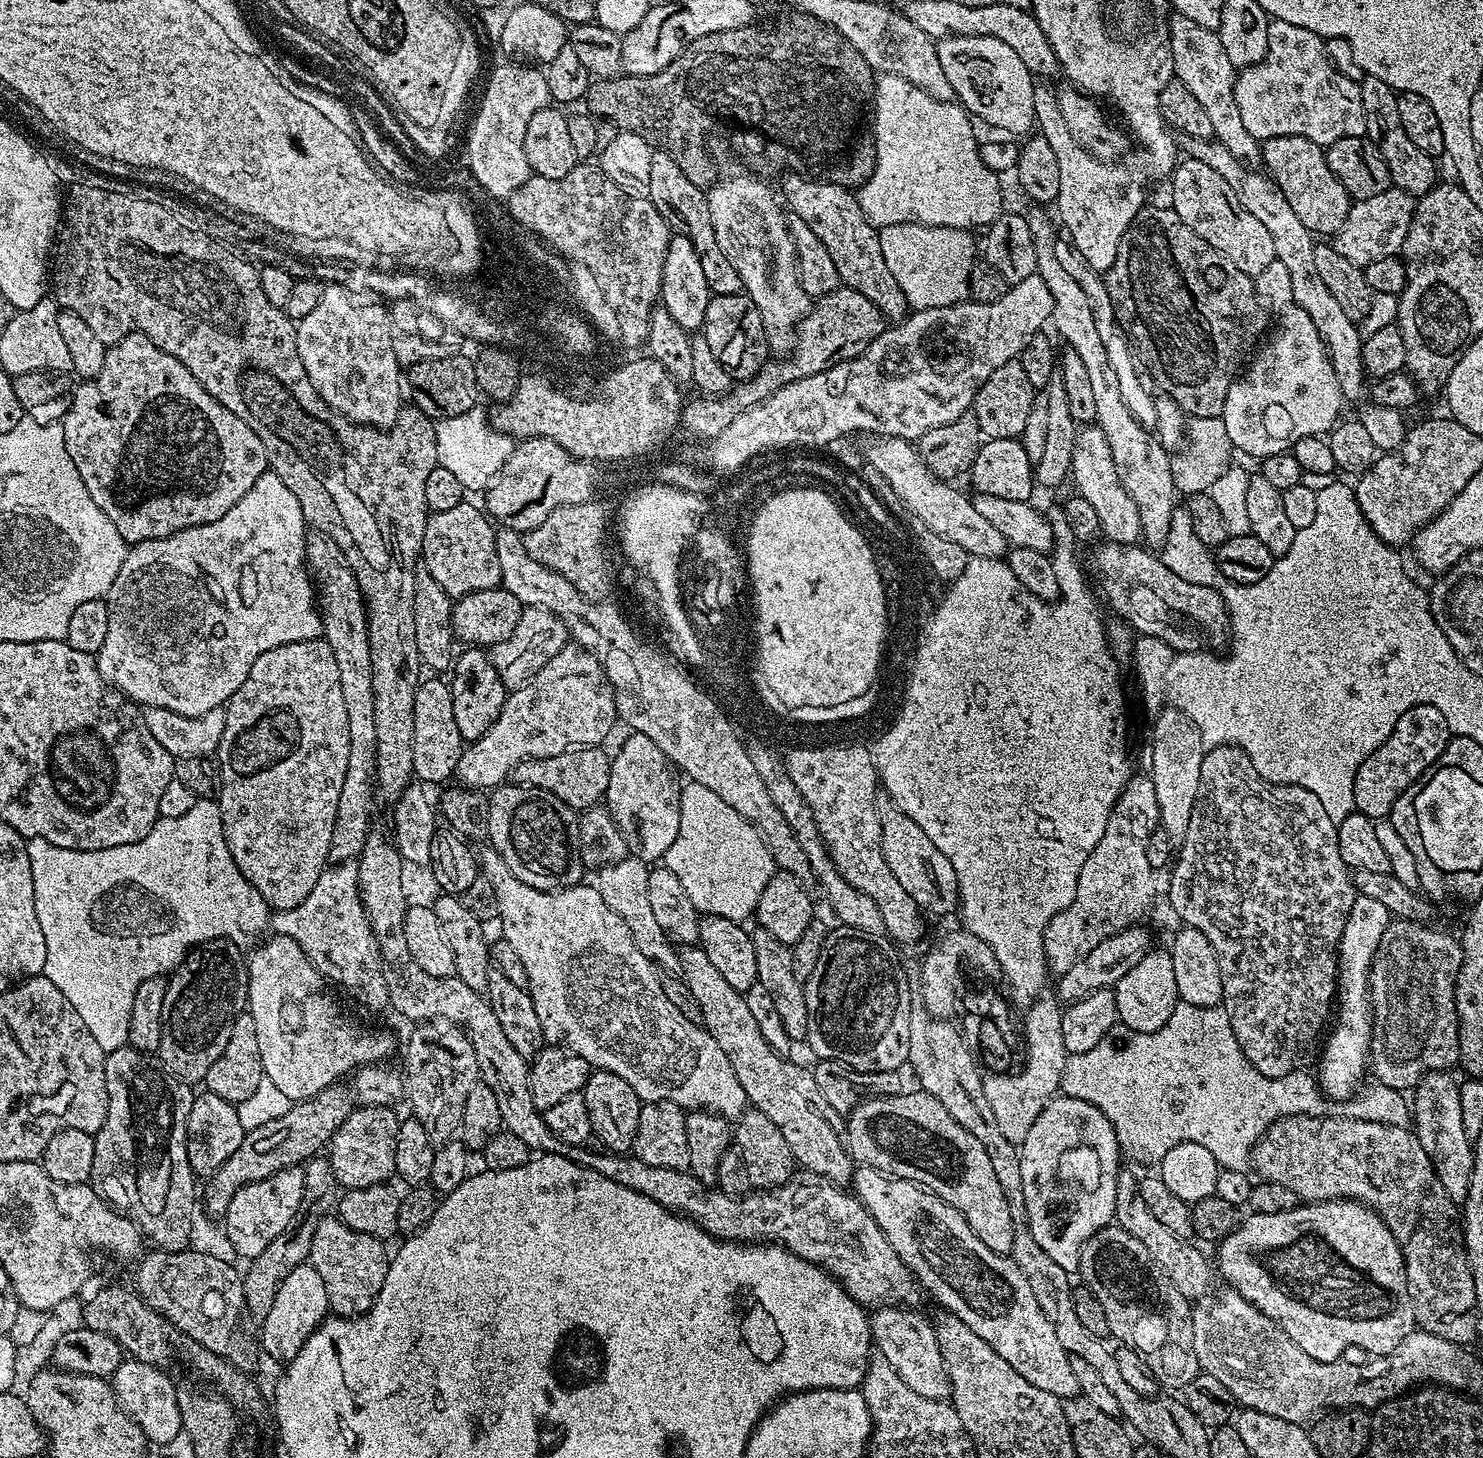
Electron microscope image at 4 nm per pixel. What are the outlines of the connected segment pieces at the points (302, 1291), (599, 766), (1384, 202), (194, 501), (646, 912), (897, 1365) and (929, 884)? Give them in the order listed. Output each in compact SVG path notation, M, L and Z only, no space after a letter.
M308 1262L295 1267L286 1276L286 1280L279 1284L270 1313L262 1318L260 1345L263 1353L281 1362L293 1360L310 1334L327 1317L330 1310L328 1304L329 1296L326 1294L325 1282L322 1281L320 1272Z
M600 746L574 748L550 758L523 760L512 772L511 783L554 794L554 798L566 802L566 806L577 810L599 805L608 795L610 770L612 769L612 756L604 753L604 750Z
M1395 186L1382 190L1382 194L1377 194L1374 198L1355 201L1348 209L1346 222L1334 237L1338 254L1363 269L1370 262L1378 262L1378 258L1400 256L1404 251L1416 203L1410 193Z
M132 332L105 351L102 370L96 376L80 382L76 393L72 396L72 405L69 406L68 413L62 417L62 423L66 450L78 470L86 490L90 490L90 498L94 498L98 507L114 522L118 534L122 534L122 538L129 546L141 544L147 540L173 536L175 532L181 532L194 526L218 522L218 518L222 518L222 514L226 514L226 510L230 510L230 506L234 506L234 502L238 502L238 498L242 498L242 494L246 494L246 490L250 490L250 486L254 486L254 482L258 482L260 475L269 471L268 455L266 446L262 446L262 438L258 438L258 434L254 434L254 430L250 430L250 426L246 426L246 422L242 422L242 418L230 414L230 410L226 410L226 406L219 404L200 385L198 378L194 378L194 374L190 374L190 370L186 370L186 366L182 366L182 362L178 362L178 358L174 358L166 350L154 346L154 342L150 342L150 338L146 338L141 332Z
M635 858L614 862L595 873L594 887L602 894L602 902L606 902L606 906L610 906L610 910L614 910L614 914L618 914L618 918L622 918L622 922L626 922L638 950L642 954L646 954L653 965L659 966L661 969L664 967L667 975L679 977L680 958L677 949L665 936L662 926L658 926L658 921L654 919L650 907L650 897L646 887L650 883L649 871L649 865Z
M880 1306L871 1313L872 1342L875 1351L894 1366L898 1378L910 1386L922 1398L947 1401L952 1394L950 1378L942 1362L942 1350L938 1350L938 1338L933 1321L912 1306Z
M887 807L880 808L880 825L882 826L880 849L882 858L886 858L886 866L890 866L890 871L902 886L902 890L906 890L906 894L910 894L910 898L914 898L914 902L920 907L921 912L929 917L948 916L951 912L953 915L960 907L960 891L954 874L954 866L950 866L950 860L946 858L946 854L942 854L942 850L938 850L934 846L934 842L930 842L930 838L926 838L926 834L922 834L922 826L918 826L918 822L914 822L914 818L910 818L900 808Z

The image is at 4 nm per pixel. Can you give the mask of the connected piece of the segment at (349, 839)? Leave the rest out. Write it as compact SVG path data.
M315 530L305 531L304 534L304 559L307 567L310 569L311 579L314 581L315 591L318 593L318 611L324 622L323 639L328 641L330 650L334 650L334 662L338 662L338 682L342 686L342 699L346 706L346 718L348 719L348 729L350 730L350 754L346 758L346 778L342 778L342 791L338 794L338 814L334 818L334 831L330 838L330 854L329 861L332 864L344 864L348 860L356 860L360 855L362 846L366 846L366 838L373 829L370 822L369 813L372 810L370 804L373 796L374 800L374 777L376 774L376 731L374 730L374 666L370 666L370 642L368 641L368 609L364 607L364 595L358 586L358 578L354 578L354 570L350 570L350 566L346 562L346 554L342 554L342 550L338 550L338 542L334 542L334 538L330 538L326 534Z

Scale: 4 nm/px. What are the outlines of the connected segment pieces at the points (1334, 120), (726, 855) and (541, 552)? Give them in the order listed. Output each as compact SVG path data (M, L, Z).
M1272 20L1269 23L1268 52L1260 62L1243 69L1233 86L1242 126L1246 126L1257 142L1301 136L1327 146L1338 142L1338 138L1364 136L1359 83L1332 65L1325 41L1325 37L1290 22Z
M685 783L680 788L680 825L674 846L666 850L662 864L682 882L690 902L704 916L744 922L755 913L758 898L774 874L770 850L756 827L742 818L734 806L726 806L714 790Z
M596 502L562 506L534 530L523 533L528 556L550 570L562 574L578 594L587 600L604 602L612 592L612 572L604 553L604 512Z

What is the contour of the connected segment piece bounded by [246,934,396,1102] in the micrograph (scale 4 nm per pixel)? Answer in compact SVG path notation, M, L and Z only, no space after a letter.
M272 934L256 950L246 960L246 1008L258 1029L264 1075L288 1098L294 1102L308 1100L344 1075L347 1077L366 1064L389 1059L387 1056L396 1048L395 1038L388 1032L371 1032L355 1024L328 993L329 985L323 974L308 961L298 942Z

